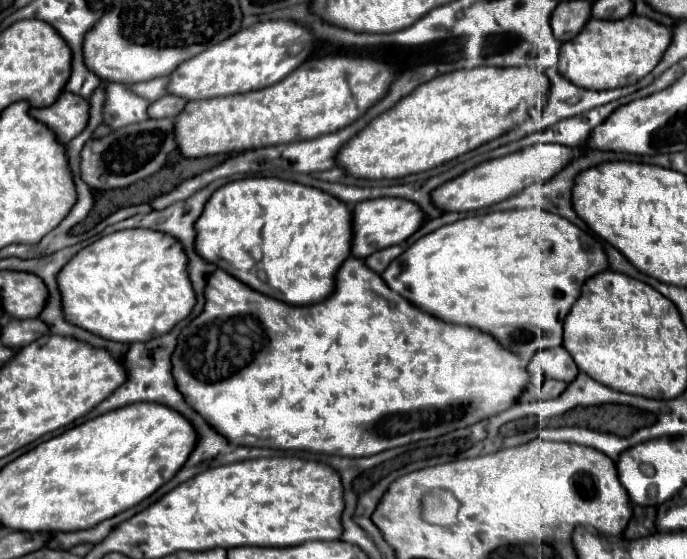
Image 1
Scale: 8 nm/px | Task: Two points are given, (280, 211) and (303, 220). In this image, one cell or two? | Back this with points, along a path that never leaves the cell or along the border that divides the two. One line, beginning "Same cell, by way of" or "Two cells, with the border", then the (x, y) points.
Same cell, by way of (288, 207)

